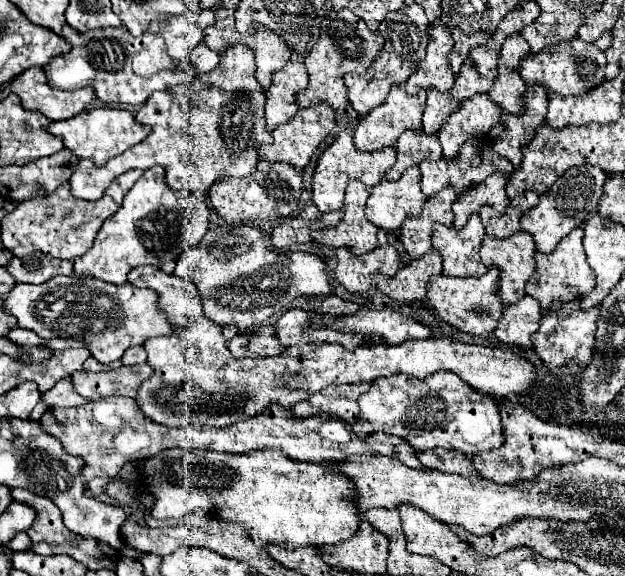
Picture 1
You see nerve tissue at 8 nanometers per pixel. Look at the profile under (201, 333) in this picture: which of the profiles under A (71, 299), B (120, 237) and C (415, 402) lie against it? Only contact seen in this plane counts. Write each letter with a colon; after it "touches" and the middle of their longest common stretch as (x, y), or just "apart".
A: touches (159, 307)
B: touches (137, 266)
C: touches (458, 378)

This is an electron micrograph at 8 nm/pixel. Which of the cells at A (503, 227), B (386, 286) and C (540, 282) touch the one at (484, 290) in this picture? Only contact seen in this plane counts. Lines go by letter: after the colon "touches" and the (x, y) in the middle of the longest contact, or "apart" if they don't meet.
A: apart
B: touches (429, 282)
C: apart

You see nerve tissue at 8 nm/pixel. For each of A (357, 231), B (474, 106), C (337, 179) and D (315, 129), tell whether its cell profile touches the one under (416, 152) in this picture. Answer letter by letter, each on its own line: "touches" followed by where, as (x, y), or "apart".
A: apart
B: touches (440, 145)
C: touches (393, 164)
D: apart

